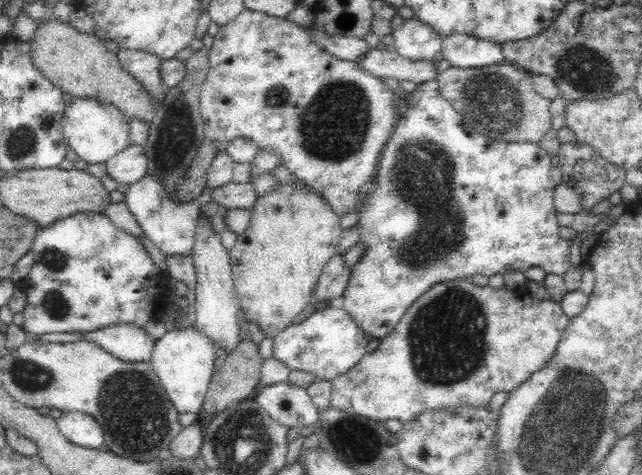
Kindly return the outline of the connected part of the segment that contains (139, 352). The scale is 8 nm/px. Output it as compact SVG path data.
M118 324L82 334L82 340L95 342L112 356L124 362L149 362L156 340L135 324Z

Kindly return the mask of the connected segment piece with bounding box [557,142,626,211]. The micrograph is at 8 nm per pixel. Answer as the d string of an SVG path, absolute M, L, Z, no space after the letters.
M577 142L562 144L557 156L560 158L559 166L563 173L563 183L576 191L580 205L585 211L592 209L605 197L610 197L614 191L626 184L626 171L604 161L604 158L600 157L589 145Z

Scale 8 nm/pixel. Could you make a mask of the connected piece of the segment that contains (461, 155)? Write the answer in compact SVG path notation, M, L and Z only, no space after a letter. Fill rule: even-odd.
M436 79L421 82L415 86L415 89L410 94L404 94L403 96L403 102L405 103L397 116L392 134L390 134L391 138L388 138L388 142L386 142L386 146L384 146L384 150L380 154L375 175L370 181L373 188L365 195L357 208L358 213L360 213L360 218L355 224L360 231L357 244L363 248L363 253L360 260L351 267L350 282L343 292L343 309L367 335L380 340L400 322L402 316L406 314L406 310L416 302L418 296L422 296L426 290L430 290L430 287L439 283L467 280L476 274L481 274L490 279L494 275L504 275L511 269L525 272L531 266L539 266L547 274L564 276L566 270L571 268L570 240L563 239L558 235L557 211L553 204L557 185L550 177L550 170L553 165L547 152L538 144L533 144L532 142L504 142L489 138L485 134L479 134L464 118L464 115L458 113L452 103L442 97Z

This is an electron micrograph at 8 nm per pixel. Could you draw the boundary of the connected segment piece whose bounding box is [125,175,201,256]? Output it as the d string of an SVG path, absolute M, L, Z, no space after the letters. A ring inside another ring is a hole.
M145 175L129 186L125 192L125 204L138 220L144 235L149 238L165 255L186 256L193 251L194 233L201 217L201 212L196 210L180 210L178 205L169 198L163 181L154 176Z

